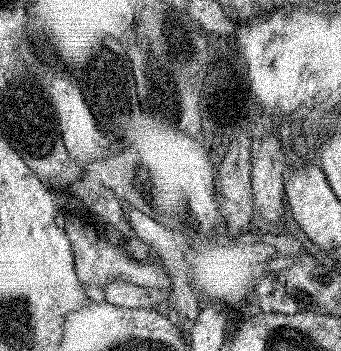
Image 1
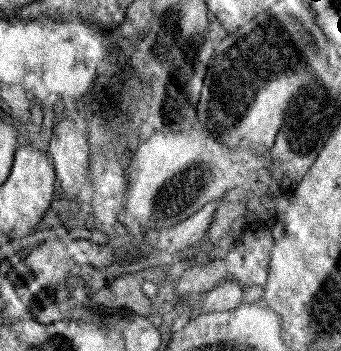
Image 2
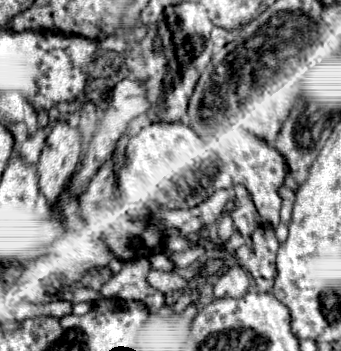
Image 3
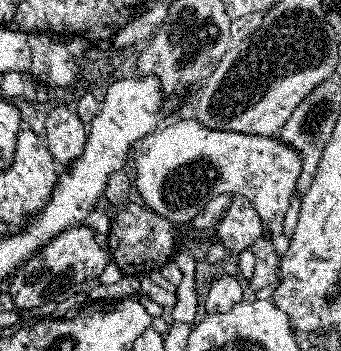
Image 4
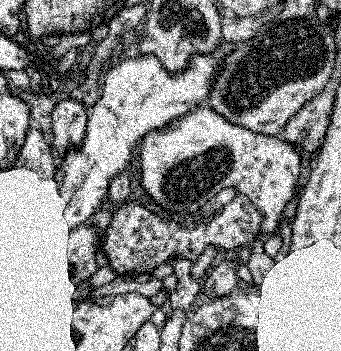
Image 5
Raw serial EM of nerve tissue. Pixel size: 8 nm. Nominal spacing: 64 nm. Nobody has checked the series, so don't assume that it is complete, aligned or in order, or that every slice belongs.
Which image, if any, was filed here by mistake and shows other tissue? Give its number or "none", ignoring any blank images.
none

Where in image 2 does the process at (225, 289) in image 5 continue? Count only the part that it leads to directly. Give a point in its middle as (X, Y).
(226, 296)

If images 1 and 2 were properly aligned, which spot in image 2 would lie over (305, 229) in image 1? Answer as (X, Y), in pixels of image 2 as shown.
(40, 218)

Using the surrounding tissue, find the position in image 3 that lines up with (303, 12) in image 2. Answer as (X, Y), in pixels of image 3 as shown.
(306, 8)

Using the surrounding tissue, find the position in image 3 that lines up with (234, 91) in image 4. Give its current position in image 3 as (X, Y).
(222, 97)

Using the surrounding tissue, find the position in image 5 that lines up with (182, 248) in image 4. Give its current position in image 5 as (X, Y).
(176, 244)

